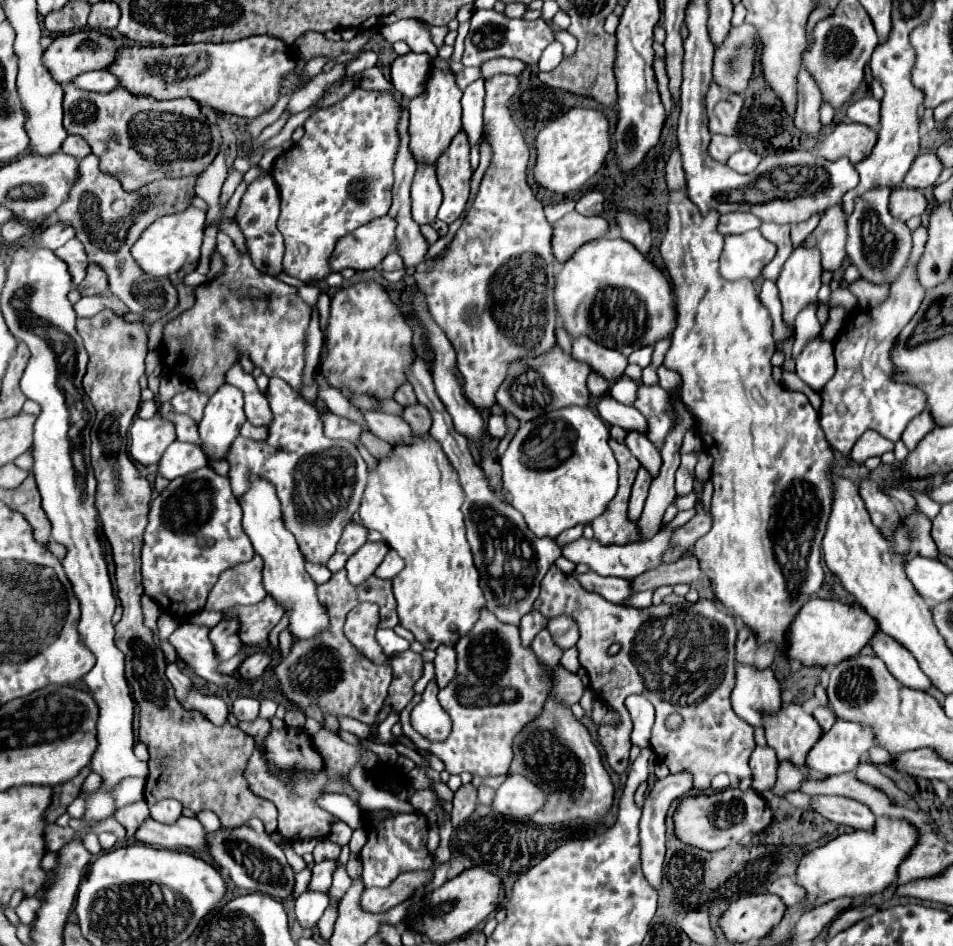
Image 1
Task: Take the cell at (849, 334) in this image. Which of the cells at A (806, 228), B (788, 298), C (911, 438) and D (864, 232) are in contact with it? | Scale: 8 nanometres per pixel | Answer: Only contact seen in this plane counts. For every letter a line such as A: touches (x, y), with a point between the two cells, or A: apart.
A: apart
B: apart
C: touches (909, 422)
D: touches (898, 276)

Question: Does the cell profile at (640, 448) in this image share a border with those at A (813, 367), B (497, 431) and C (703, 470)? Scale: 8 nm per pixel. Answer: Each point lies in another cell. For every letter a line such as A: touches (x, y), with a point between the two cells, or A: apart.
A: apart
B: apart
C: apart

